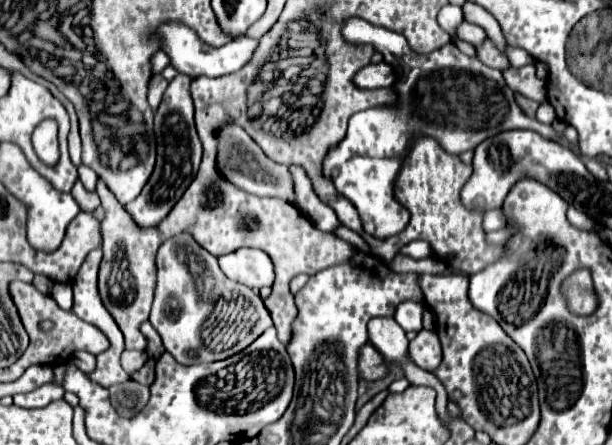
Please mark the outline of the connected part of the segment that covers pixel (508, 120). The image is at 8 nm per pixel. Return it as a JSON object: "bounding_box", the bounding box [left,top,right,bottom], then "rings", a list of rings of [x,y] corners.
{"bounding_box":[323,17,569,239],"rings":[[[361,17],[345,19],[341,33],[349,45],[373,45],[375,51],[385,57],[385,63],[393,65],[399,73],[399,81],[393,85],[399,93],[399,103],[355,113],[349,119],[345,139],[323,159],[323,175],[357,207],[365,231],[373,237],[385,239],[397,235],[409,223],[409,211],[393,197],[393,181],[409,151],[411,135],[435,137],[445,151],[455,155],[475,149],[481,141],[509,129],[533,129],[543,137],[569,145],[551,125],[543,125],[523,115],[499,69],[487,67],[475,57],[467,57],[453,43],[443,45],[433,53],[417,55],[409,49],[403,35],[371,25]]]}

